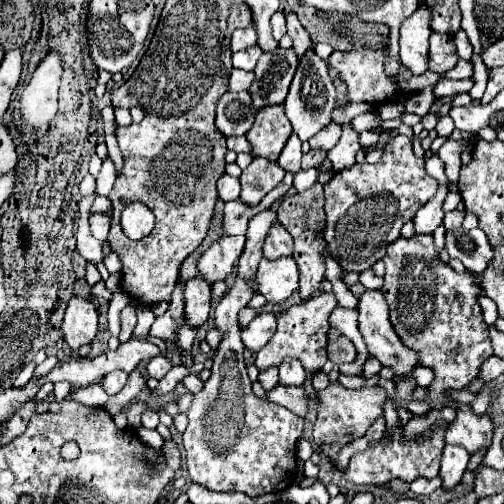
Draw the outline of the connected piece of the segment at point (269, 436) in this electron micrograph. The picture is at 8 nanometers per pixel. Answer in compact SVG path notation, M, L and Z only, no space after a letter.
M264 210L250 220L250 226L246 232L246 248L238 260L236 284L226 292L226 296L220 300L220 304L216 306L216 312L214 312L216 328L224 334L224 340L220 342L220 346L216 350L210 380L194 396L194 400L186 412L190 418L190 424L188 424L186 432L182 434L182 444L186 450L186 466L188 466L192 482L196 482L208 490L214 490L214 492L244 492L250 498L258 498L262 494L278 494L278 492L286 490L290 484L294 484L294 480L298 476L296 444L302 438L302 428L304 428L304 420L300 416L296 416L294 412L290 412L284 406L278 406L274 402L258 398L252 392L252 384L248 380L246 364L242 358L244 344L240 338L242 328L238 326L238 312L242 308L246 308L248 300L252 298L254 288L248 286L248 280L252 280L256 274L258 262L262 260L262 244L266 240L266 232L274 222L276 222L276 212L272 212L272 210Z

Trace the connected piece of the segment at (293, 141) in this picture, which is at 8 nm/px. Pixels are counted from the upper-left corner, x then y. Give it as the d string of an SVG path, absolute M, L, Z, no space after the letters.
M290 136L290 140L286 142L280 158L278 158L278 166L284 168L286 172L298 172L300 170L300 160L302 160L302 152L300 152L302 142L298 140L298 136Z

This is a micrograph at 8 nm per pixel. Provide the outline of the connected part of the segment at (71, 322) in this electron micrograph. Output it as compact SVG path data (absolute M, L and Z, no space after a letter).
M80 296L70 298L60 330L66 344L72 350L78 350L80 346L90 344L98 330L98 312L92 300L86 300Z

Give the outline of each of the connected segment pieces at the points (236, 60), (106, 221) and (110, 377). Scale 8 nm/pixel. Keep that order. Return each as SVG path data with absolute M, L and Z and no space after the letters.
M252 46L248 50L232 54L232 64L234 64L234 68L240 68L240 70L254 70L260 54L262 54L262 50L258 46Z
M94 214L89 217L89 226L92 230L92 236L100 242L106 242L106 236L108 236L110 230L110 218L104 216L104 214Z
M116 370L116 372L110 372L110 374L106 374L106 378L104 378L104 384L102 384L102 388L104 388L104 392L108 394L108 396L114 396L114 394L118 394L122 388L124 388L124 384L126 384L126 372L122 372L122 370Z

